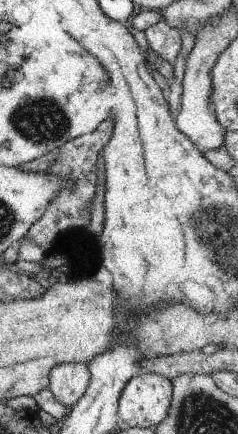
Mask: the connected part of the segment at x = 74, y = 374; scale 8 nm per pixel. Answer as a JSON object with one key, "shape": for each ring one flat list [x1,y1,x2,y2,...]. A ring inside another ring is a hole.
{"shape":[[85,362,61,363,48,373,48,386,53,398,65,408,71,407,82,395,89,381]]}

